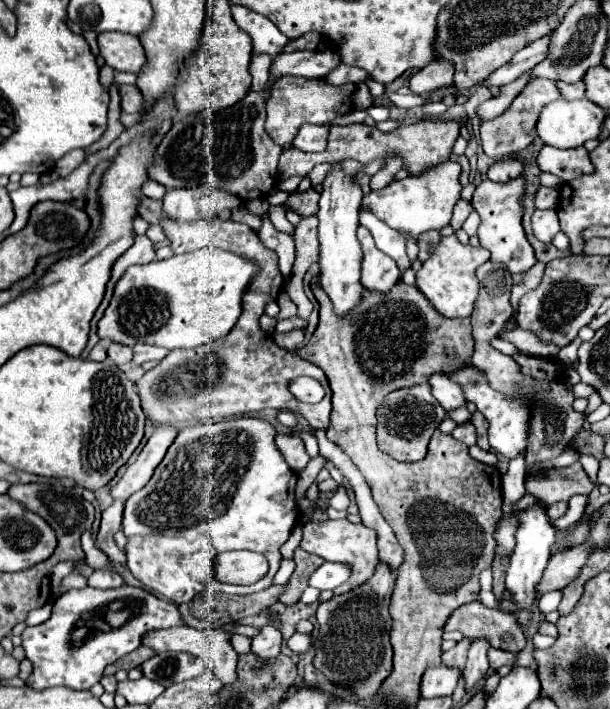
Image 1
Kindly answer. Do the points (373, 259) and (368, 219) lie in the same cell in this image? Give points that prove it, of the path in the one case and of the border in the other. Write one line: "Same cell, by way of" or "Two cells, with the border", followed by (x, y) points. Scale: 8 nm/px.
Two cells, with the border (360, 226), (367, 227), (371, 231), (375, 244), (384, 253), (387, 253), (396, 260), (402, 273)

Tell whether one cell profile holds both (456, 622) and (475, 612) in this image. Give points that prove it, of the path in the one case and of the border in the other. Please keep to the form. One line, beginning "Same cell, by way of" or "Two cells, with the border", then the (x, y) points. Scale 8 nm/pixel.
Same cell, by way of (464, 614)

